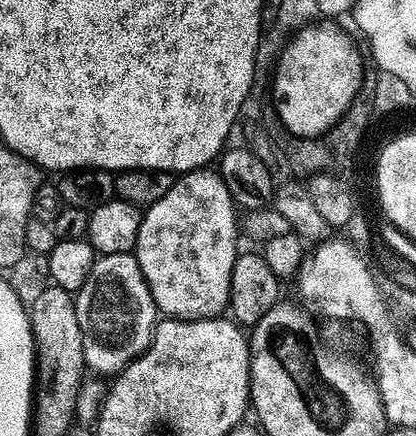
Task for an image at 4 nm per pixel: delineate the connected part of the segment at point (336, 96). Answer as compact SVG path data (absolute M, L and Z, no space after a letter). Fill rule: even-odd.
M321 20L316 23L315 50L301 48L295 41L285 51L295 56L309 58L301 64L303 70L297 70L297 78L287 92L271 92L283 94L275 103L285 129L296 138L320 138L344 116L350 113L350 106L363 87L361 81L361 54L357 51L355 38L344 31L341 24L333 20Z

